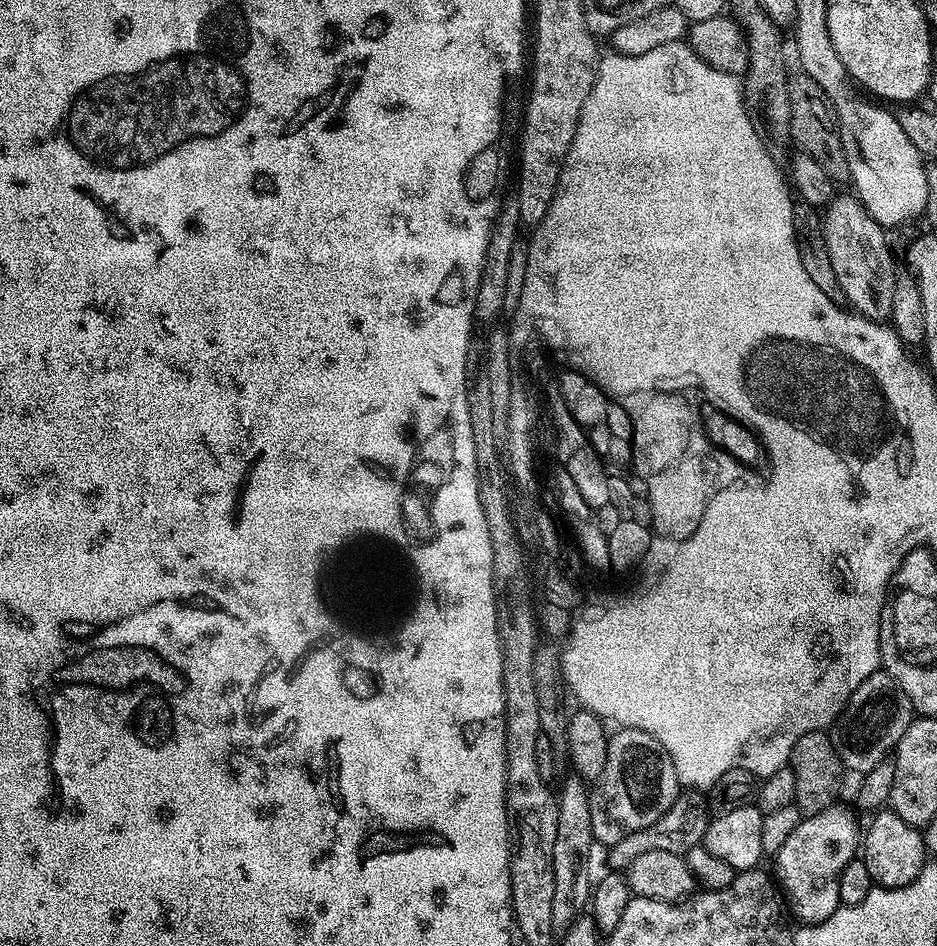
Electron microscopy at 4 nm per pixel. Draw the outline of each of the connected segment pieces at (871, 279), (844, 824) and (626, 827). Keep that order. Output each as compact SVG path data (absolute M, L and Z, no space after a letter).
M837 195L822 212L826 246L830 250L830 262L834 266L834 274L838 274L838 286L842 286L845 301L859 315L873 322L887 321L894 306L898 271L896 272L896 264L892 261L892 252L888 249L888 240L884 237L887 236L886 229L878 222L874 222L874 218L870 218L870 214L855 195L839 196Z
M833 806L805 815L782 850L774 853L775 879L786 893L791 915L796 915L805 925L821 924L841 907L840 871L857 859L862 844L862 824L856 821L850 809L840 807Z
M617 727L615 731L608 737L606 770L602 770L595 785L590 810L592 839L603 846L614 845L626 834L654 826L662 814L671 810L682 791L670 754L653 736L637 728Z

